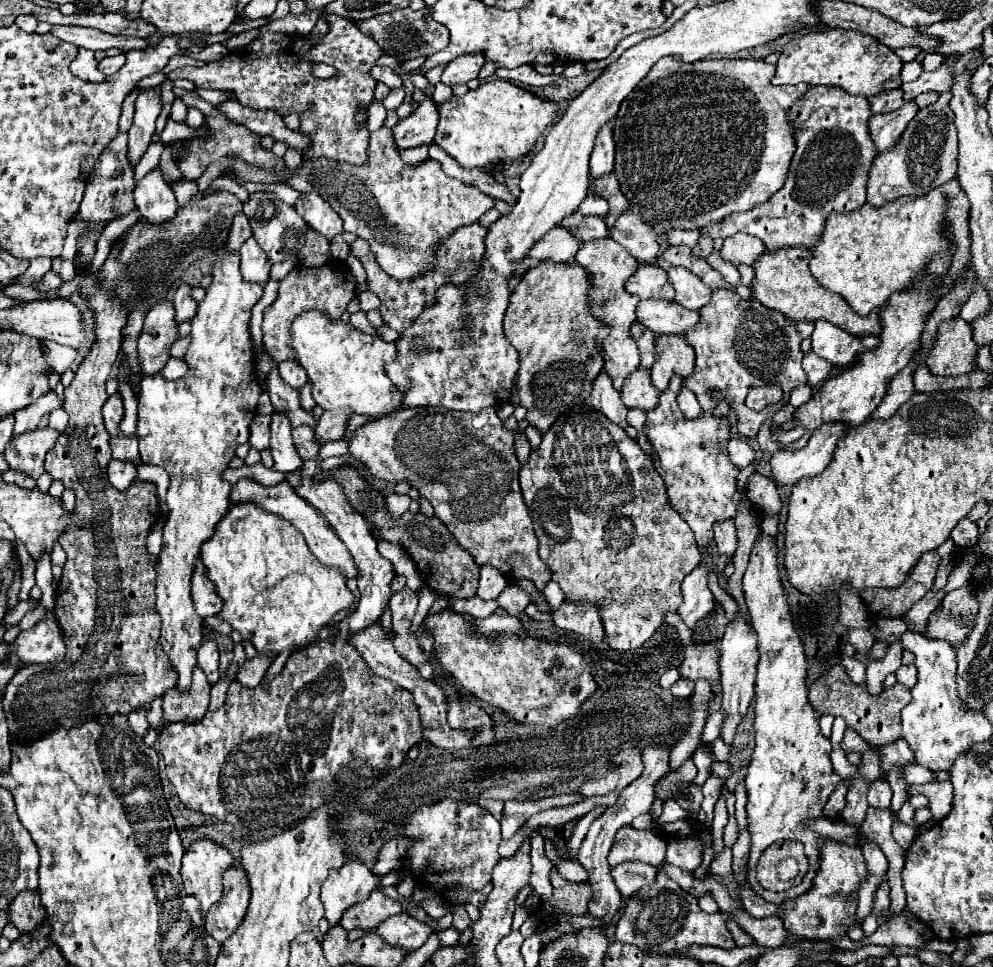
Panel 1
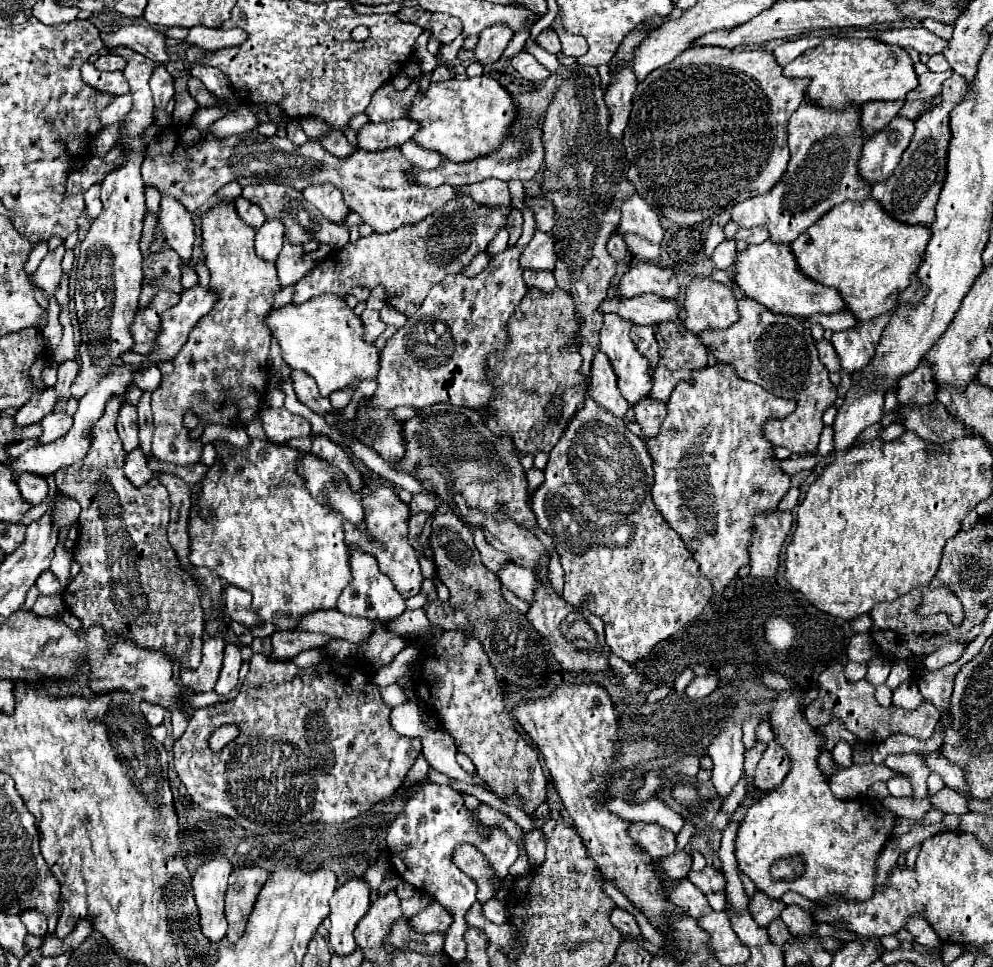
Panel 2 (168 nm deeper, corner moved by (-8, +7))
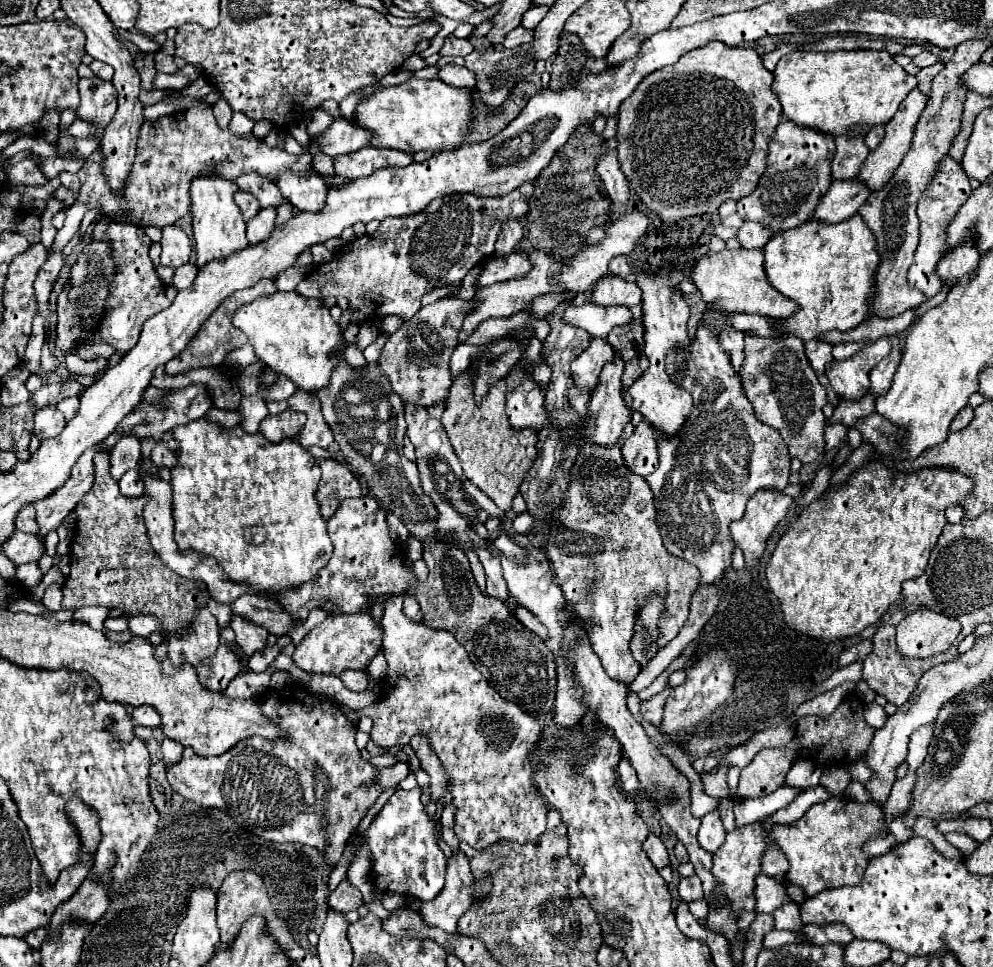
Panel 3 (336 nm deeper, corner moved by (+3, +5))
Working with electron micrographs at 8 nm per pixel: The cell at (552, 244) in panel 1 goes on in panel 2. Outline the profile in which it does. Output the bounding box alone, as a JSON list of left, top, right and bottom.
[520,232,556,270]

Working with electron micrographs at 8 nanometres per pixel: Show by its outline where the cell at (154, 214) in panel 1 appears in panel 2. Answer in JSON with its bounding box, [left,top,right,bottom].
[158,194,194,260]

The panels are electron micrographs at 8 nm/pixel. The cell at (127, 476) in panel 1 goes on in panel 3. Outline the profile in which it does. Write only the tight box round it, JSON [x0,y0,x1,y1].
[119,470,143,498]

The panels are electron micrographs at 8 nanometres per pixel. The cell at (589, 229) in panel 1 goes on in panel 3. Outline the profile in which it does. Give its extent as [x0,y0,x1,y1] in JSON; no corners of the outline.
[609,256,631,280]

